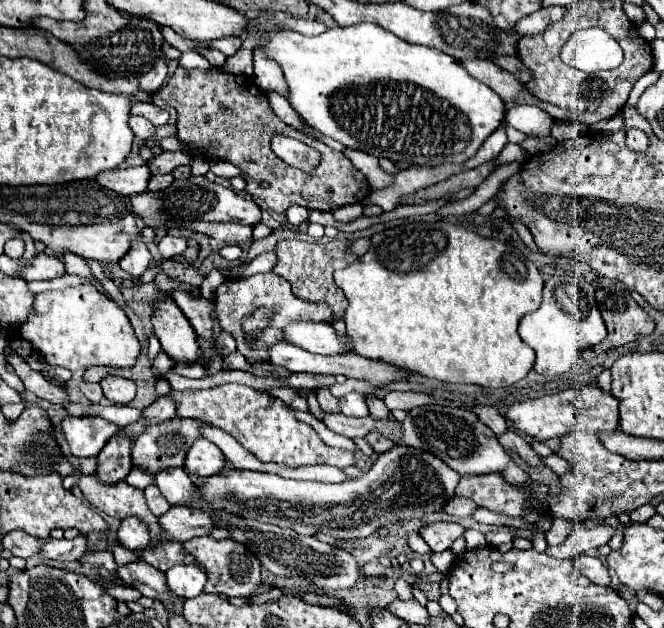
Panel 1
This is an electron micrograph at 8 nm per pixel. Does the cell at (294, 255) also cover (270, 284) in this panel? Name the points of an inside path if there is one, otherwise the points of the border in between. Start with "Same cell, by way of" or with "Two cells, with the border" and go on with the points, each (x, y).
Two cells, with the border (272, 272), (280, 275), (291, 284), (295, 297), (309, 303), (328, 305), (332, 311), (332, 322)

